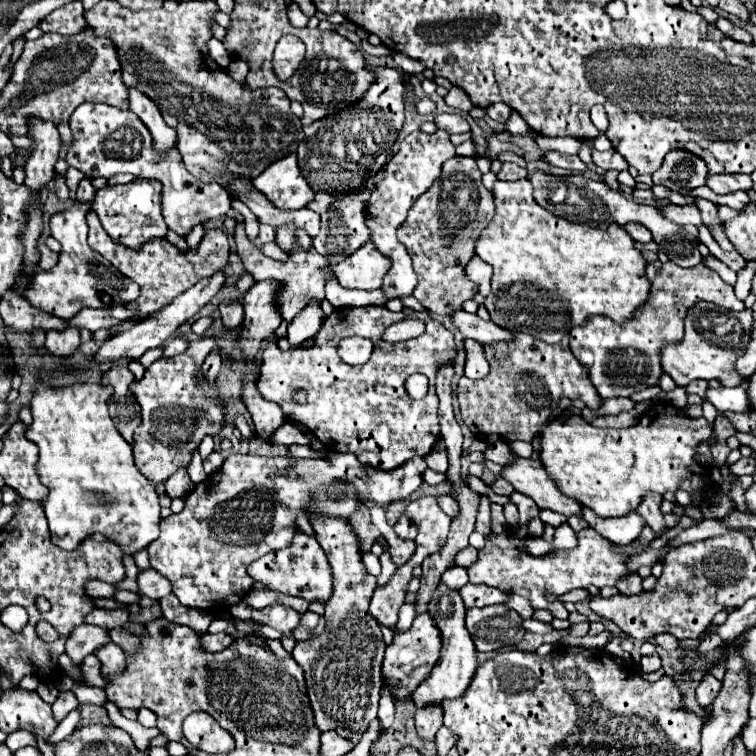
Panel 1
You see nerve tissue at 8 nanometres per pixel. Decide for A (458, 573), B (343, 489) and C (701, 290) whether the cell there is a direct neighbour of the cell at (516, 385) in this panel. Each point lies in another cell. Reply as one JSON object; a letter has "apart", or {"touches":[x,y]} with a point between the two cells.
{"A":"apart","B":"apart","C":{"touches":[584,368]}}

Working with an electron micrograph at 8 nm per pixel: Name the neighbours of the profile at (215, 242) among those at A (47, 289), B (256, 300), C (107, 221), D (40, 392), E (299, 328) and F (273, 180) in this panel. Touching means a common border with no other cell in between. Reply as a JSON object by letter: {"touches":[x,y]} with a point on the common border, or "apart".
{"A":{"touches":[110,261]},"B":"apart","C":{"touches":[120,241]},"D":"apart","E":"apart","F":"apart"}

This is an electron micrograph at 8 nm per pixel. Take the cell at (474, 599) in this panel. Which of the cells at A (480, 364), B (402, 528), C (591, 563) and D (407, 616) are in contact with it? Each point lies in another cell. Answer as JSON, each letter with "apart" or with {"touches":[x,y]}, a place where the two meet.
{"A":"apart","B":"apart","C":{"touches":[490,586]},"D":"apart"}

